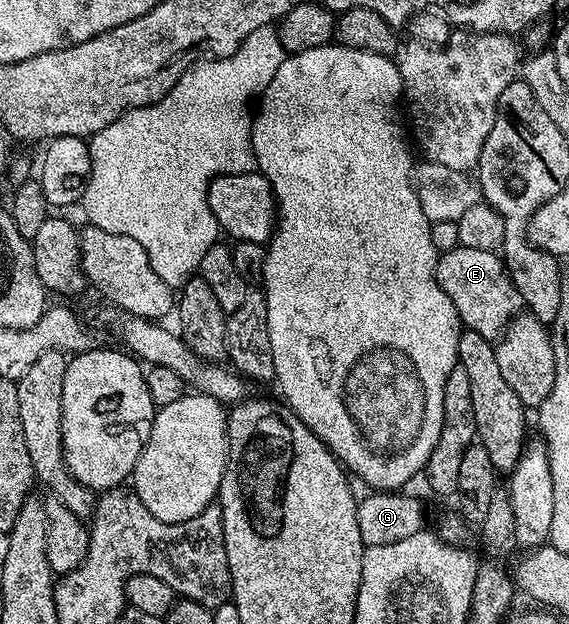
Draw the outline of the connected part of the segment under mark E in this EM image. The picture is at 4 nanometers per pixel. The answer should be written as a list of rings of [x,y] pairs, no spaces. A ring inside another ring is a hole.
[[[458,244],[452,251],[439,256],[434,278],[440,283],[440,291],[452,299],[459,322],[485,337],[501,337],[507,325],[523,312],[520,295],[512,279],[506,276],[506,266],[495,251],[476,251],[476,247]]]

